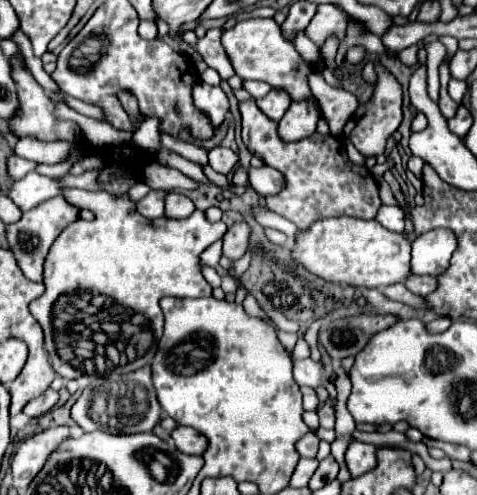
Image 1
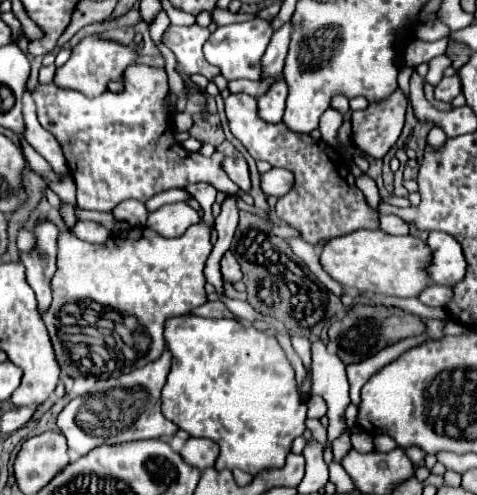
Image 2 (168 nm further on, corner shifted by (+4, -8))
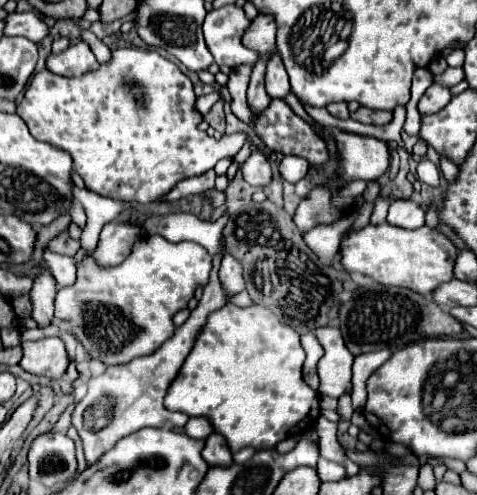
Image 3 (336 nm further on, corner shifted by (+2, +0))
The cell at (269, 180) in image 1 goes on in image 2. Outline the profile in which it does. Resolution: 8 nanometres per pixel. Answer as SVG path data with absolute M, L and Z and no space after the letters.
M272 168L270 172L262 174L262 190L266 196L284 196L294 186L294 174Z

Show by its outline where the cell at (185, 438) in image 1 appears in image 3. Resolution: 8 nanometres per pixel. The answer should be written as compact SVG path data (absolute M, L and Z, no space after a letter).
M210 434L202 448L202 458L210 466L228 466L232 462L232 454L230 454L230 448L228 448L224 436Z

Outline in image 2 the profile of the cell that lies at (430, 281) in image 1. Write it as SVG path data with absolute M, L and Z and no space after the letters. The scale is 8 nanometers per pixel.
M430 284L420 296L418 300L426 306L446 306L454 296L454 290L450 286L438 286L438 284Z

